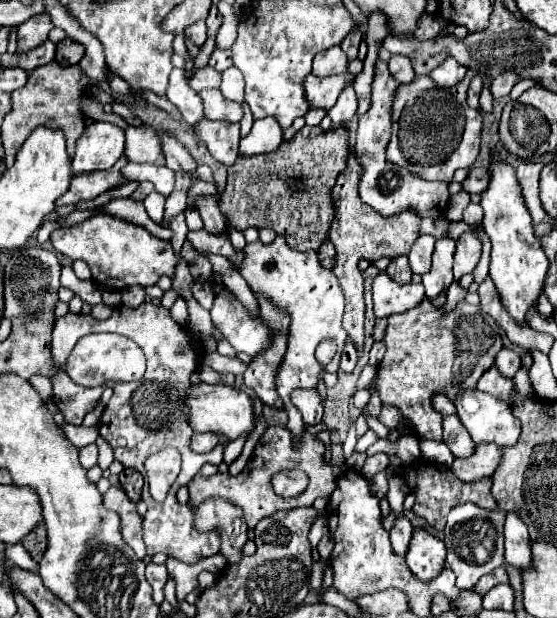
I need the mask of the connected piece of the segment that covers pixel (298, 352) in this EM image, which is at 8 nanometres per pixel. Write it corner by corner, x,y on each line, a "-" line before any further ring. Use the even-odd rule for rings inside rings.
276,235
276,239
268,245
264,245
262,241
248,243
244,247
244,253
246,253
246,257
242,259
240,275
246,279
250,289
254,289
258,293
266,293
274,303
278,303
280,307
284,305
292,315
288,351
282,361
282,367
276,375
276,387
278,387
278,393
286,405
286,413
288,413
286,427
294,433
294,437
300,437
302,429
304,429
304,421
302,421
302,415
298,413
296,405
292,403
290,395
294,389
314,389
318,385
318,377
322,371
338,373
340,353
348,341
348,333
342,327
344,295
338,285
338,279
334,279
334,273
320,265
318,255
314,251
308,251
308,253
294,251
288,247
288,243
282,235
-
326,337
336,339
338,355
324,367
316,361
314,351
316,351
318,343

